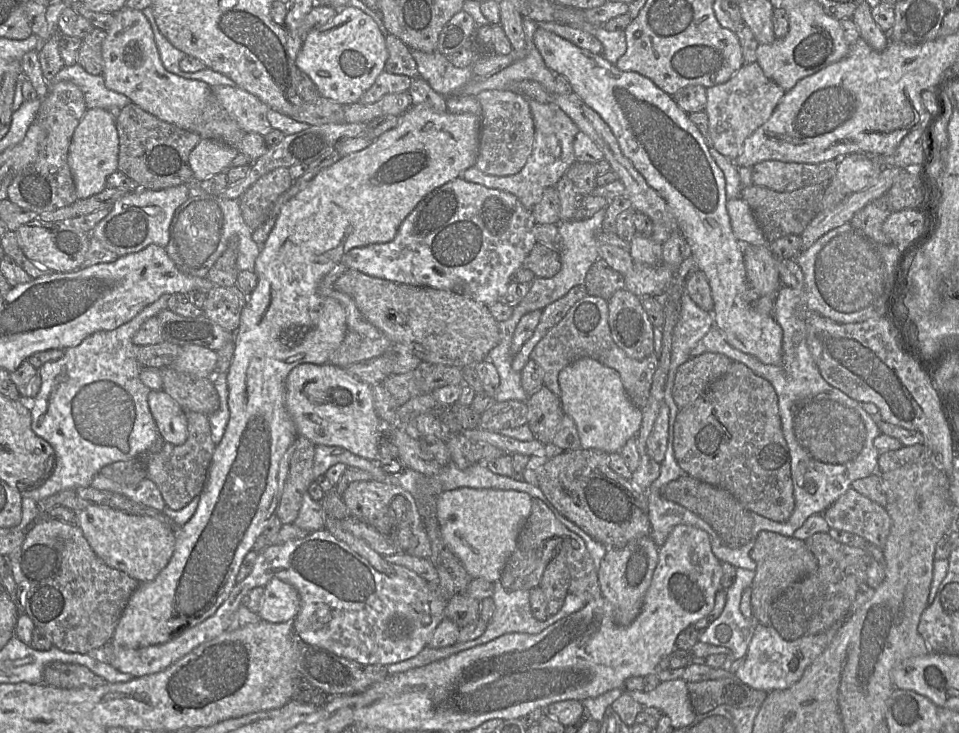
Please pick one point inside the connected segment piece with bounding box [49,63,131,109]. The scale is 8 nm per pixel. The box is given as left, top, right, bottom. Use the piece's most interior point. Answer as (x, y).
(96, 95)

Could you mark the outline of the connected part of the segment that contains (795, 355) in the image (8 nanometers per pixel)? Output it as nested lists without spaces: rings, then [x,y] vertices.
[[[806,280],[802,289],[793,289],[782,285],[776,292],[772,316],[783,330],[782,359],[779,364],[765,364],[756,357],[734,348],[715,325],[691,351],[691,356],[706,352],[724,354],[733,362],[745,364],[755,374],[768,380],[774,387],[778,397],[782,431],[791,457],[791,474],[795,497],[793,513],[786,521],[777,522],[752,512],[753,528],[749,540],[741,545],[728,546],[723,544],[717,532],[695,513],[665,499],[661,495],[662,488],[683,475],[684,471],[677,463],[674,455],[673,436],[676,417],[671,424],[672,409],[664,393],[663,402],[668,405],[670,410],[667,449],[661,462],[659,476],[647,490],[651,537],[658,547],[665,543],[675,526],[680,524],[691,525],[704,530],[709,535],[712,551],[719,561],[730,563],[736,568],[756,571],[756,563],[750,557],[750,551],[759,532],[768,530],[791,537],[808,517],[822,514],[852,487],[855,480],[880,473],[878,468],[880,452],[874,446],[874,439],[881,434],[877,419],[867,413],[858,401],[850,398],[841,390],[829,386],[826,381],[823,382],[821,377],[816,378],[814,375],[814,373],[818,373],[818,370],[807,345],[804,318],[809,314],[808,303],[806,298],[802,296],[805,286]]]

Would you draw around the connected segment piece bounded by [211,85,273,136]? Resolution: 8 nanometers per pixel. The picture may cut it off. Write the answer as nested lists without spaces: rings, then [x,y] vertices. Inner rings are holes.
[[[219,85],[211,87],[211,90],[229,116],[246,133],[265,136],[273,129],[267,119],[270,107],[255,95],[238,86]]]

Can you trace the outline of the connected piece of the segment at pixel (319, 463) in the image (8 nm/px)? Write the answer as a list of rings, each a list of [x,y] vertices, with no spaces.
[[[317,445],[313,464],[314,480],[337,463],[369,472],[374,480],[388,482],[387,474],[374,461],[360,457],[339,446]]]

